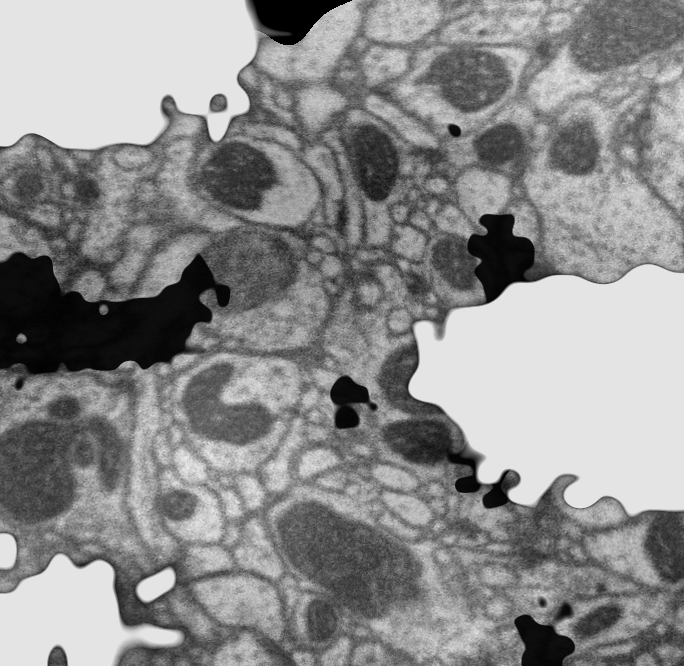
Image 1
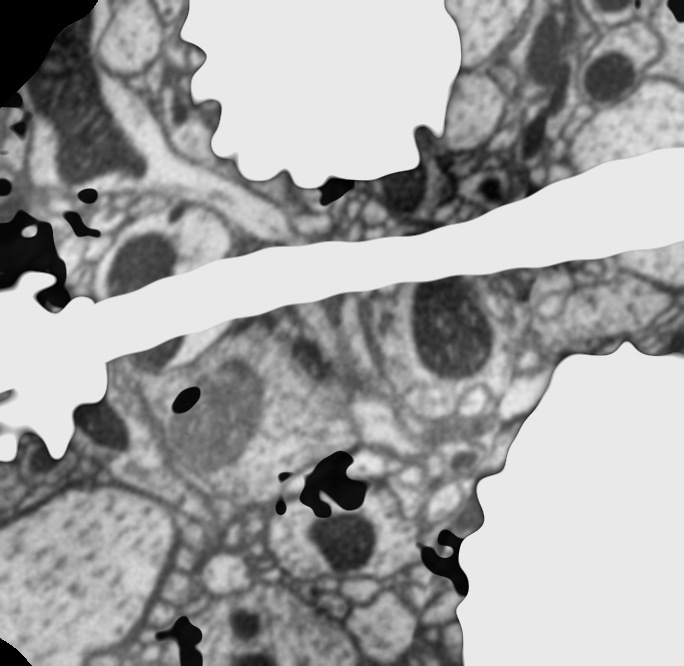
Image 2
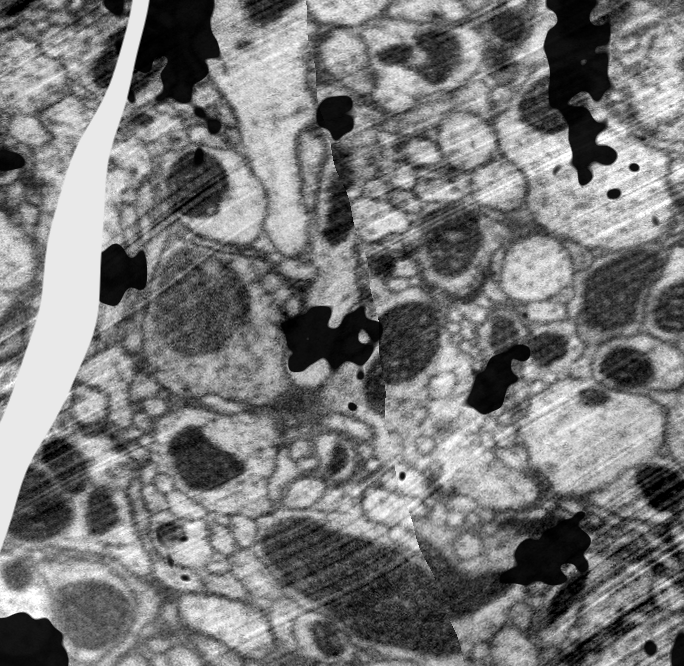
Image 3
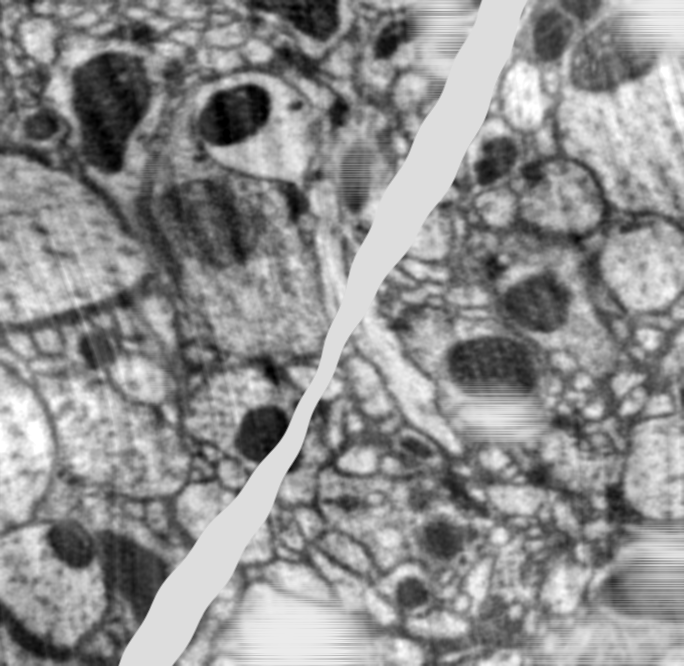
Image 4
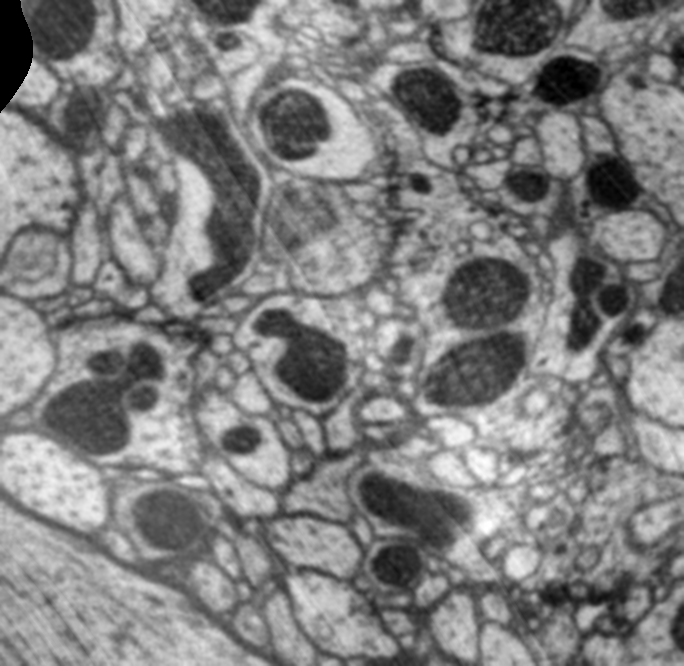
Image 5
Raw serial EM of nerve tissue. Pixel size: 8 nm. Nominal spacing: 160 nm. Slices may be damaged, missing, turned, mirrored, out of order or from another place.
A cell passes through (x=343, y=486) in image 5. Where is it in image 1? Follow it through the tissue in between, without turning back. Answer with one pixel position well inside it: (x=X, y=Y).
(x=258, y=552)

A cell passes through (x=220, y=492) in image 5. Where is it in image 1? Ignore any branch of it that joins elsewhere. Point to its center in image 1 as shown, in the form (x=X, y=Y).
(x=200, y=560)

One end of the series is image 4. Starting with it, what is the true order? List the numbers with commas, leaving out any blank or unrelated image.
4, 2, 3, 1, 5

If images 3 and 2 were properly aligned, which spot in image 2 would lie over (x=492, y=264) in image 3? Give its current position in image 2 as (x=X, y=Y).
(x=430, y=150)

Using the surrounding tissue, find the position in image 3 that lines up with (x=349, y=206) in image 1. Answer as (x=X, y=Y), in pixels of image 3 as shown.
(x=305, y=222)

